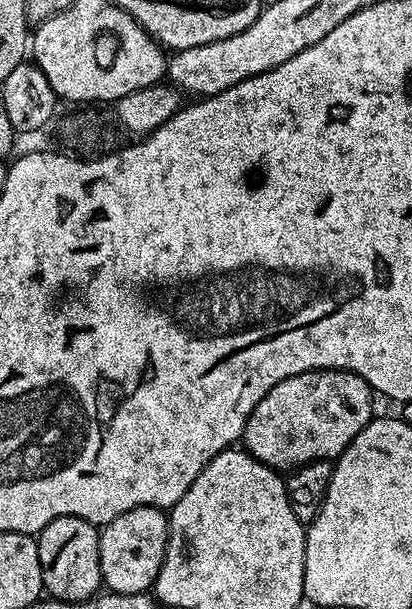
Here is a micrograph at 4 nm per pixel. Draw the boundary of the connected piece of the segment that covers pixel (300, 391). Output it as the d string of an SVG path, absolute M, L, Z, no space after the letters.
M336 368L313 370L285 378L285 382L277 382L277 386L273 386L273 390L269 390L269 394L257 402L253 414L249 414L249 422L245 422L243 431L242 447L250 456L276 470L294 470L314 460L334 462L347 449L349 442L353 442L353 438L357 438L357 434L361 434L363 427L373 419L371 396L373 390L365 378Z

